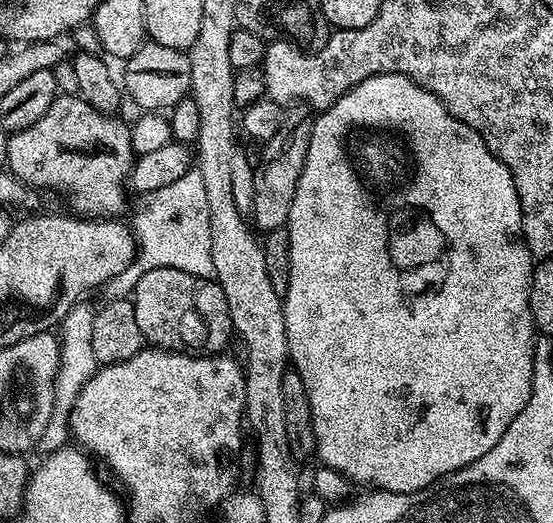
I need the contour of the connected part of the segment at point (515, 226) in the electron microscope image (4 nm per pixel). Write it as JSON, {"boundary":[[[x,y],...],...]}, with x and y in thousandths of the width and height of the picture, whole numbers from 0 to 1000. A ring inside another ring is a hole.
{"boundary":[[[689,141],[687,145],[669,145],[660,149],[638,172],[617,180],[602,203],[582,208],[570,222],[566,256],[559,264],[559,294],[552,294],[552,317],[544,325],[544,340],[537,348],[537,371],[530,371],[530,402],[523,402],[523,417],[517,430],[523,447],[523,554],[508,568],[512,576],[512,598],[515,600],[515,639],[519,641],[519,677],[530,707],[552,730],[552,746],[559,753],[559,784],[562,786],[562,805],[570,824],[570,872],[575,885],[586,895],[609,899],[635,920],[637,927],[665,925],[662,931],[687,941],[752,941],[763,933],[774,933],[778,925],[787,925],[814,902],[834,899],[870,868],[884,868],[892,853],[920,822],[920,807],[949,784],[949,769],[957,769],[960,751],[960,732],[967,713],[967,652],[971,648],[971,629],[960,612],[957,593],[957,554],[960,553],[960,524],[964,518],[964,491],[953,476],[953,467],[946,461],[946,398],[939,392],[939,373],[931,361],[928,340],[920,325],[901,302],[877,279],[877,264],[855,249],[855,241],[841,241],[776,172],[754,164],[738,145],[725,141]]]}

